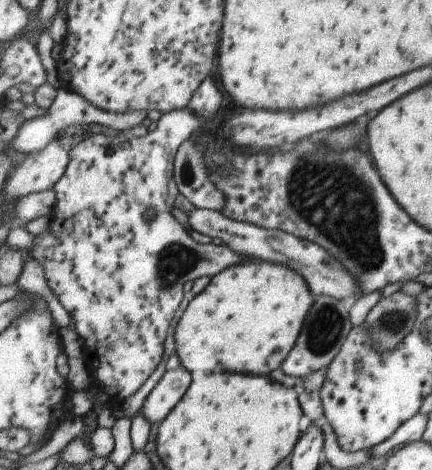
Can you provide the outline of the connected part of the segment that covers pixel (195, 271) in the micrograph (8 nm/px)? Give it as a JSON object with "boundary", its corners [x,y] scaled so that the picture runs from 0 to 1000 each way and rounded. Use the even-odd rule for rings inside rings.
{"boundary":[[[438,228],[421,230],[419,234],[403,234],[382,243],[375,243],[363,257],[359,277],[340,283],[333,291],[319,294],[315,287],[306,296],[292,296],[275,306],[259,304],[262,283],[231,279],[227,285],[201,291],[192,302],[185,302],[178,311],[171,311],[160,319],[160,349],[155,355],[155,368],[148,368],[148,377],[134,383],[125,402],[132,415],[132,434],[120,451],[120,464],[116,466],[116,479],[111,487],[81,502],[76,523],[65,532],[72,551],[86,555],[97,570],[102,570],[102,585],[109,589],[111,606],[132,632],[137,645],[157,662],[167,691],[171,700],[183,709],[183,715],[192,721],[192,755],[197,762],[197,774],[208,785],[208,794],[220,798],[220,806],[252,843],[252,851],[264,853],[264,862],[287,862],[287,853],[303,847],[319,830],[347,806],[347,800],[366,785],[370,768],[380,768],[380,726],[389,717],[389,704],[394,704],[394,691],[407,674],[407,662],[417,657],[417,645],[426,636],[421,628],[421,611],[449,594],[463,594],[472,585],[486,585],[495,589],[500,581],[514,581],[519,572],[537,568],[537,564],[551,564],[565,547],[551,536],[542,538],[532,523],[509,517],[505,523],[493,519],[468,519],[458,513],[449,513],[440,504],[440,489],[421,483],[421,474],[403,462],[398,445],[407,440],[407,423],[417,415],[412,391],[405,383],[405,338],[410,336],[410,321],[414,313],[435,294],[451,291],[454,283],[470,270],[470,249],[456,247],[447,232]],[[343,445],[366,451],[366,470],[361,466],[345,468],[340,464]]]}

